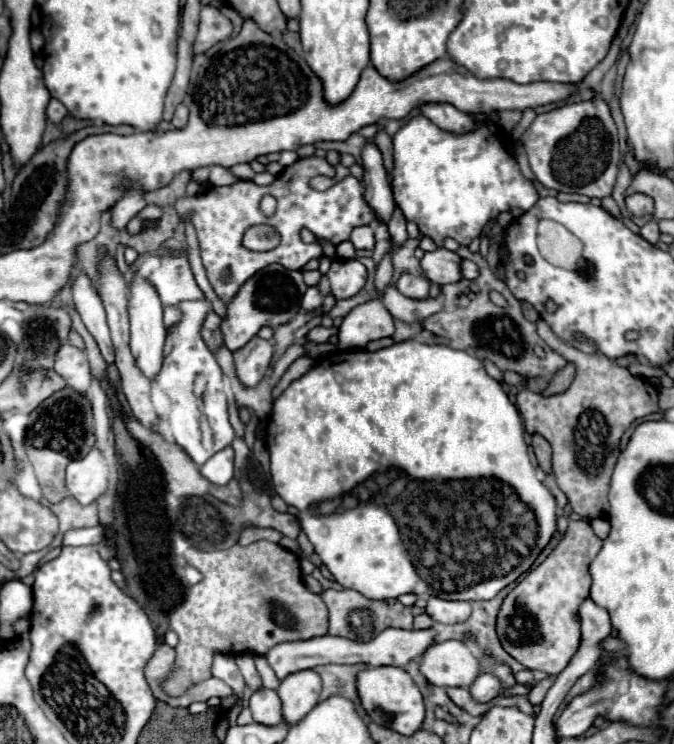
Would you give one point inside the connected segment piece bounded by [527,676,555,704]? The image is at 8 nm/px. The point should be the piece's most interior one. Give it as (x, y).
(538, 692)

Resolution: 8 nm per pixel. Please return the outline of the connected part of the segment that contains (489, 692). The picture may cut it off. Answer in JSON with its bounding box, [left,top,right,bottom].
[469,672,503,702]

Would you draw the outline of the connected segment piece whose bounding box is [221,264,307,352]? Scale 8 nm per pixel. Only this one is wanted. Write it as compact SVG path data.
M271 264L261 272L257 272L255 276L251 276L227 306L227 316L221 324L225 348L229 348L231 352L237 352L259 332L259 328L263 326L275 328L281 324L289 324L301 310L301 300L305 290L307 290L307 284L303 282L303 274L285 270L279 264Z

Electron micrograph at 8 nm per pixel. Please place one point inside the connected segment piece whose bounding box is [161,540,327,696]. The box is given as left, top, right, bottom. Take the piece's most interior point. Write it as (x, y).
(251, 598)

